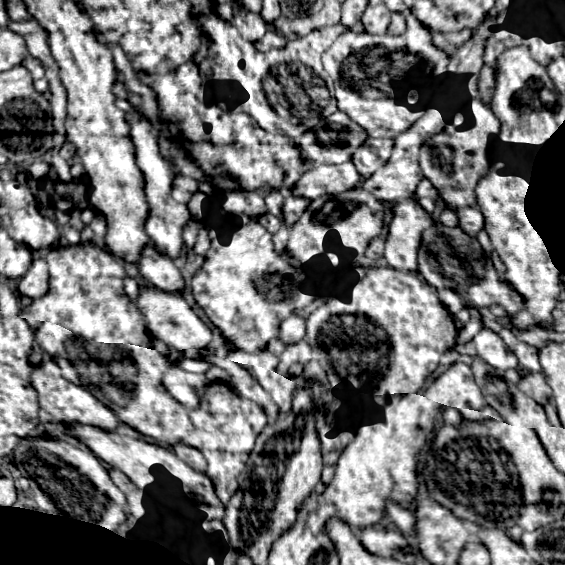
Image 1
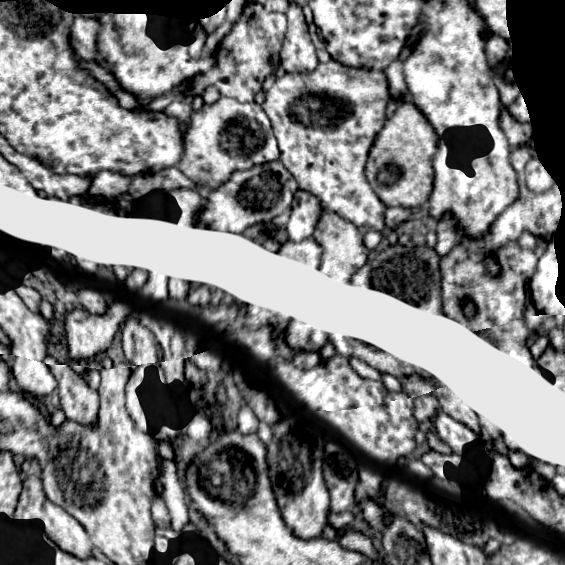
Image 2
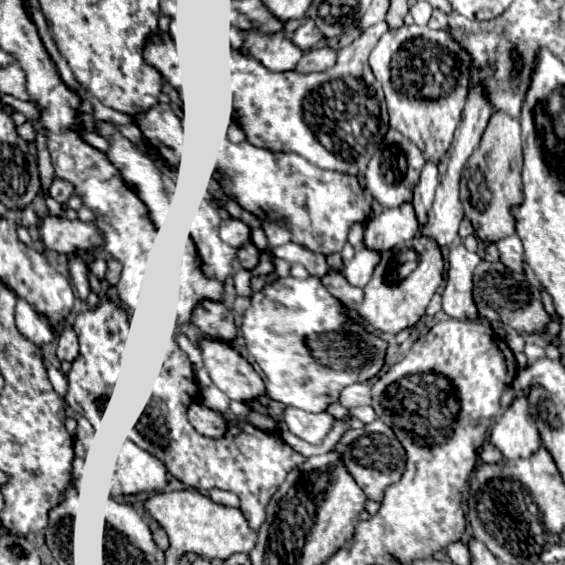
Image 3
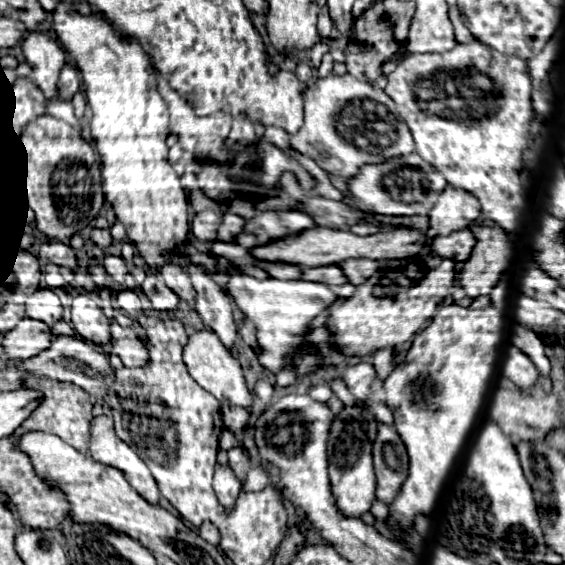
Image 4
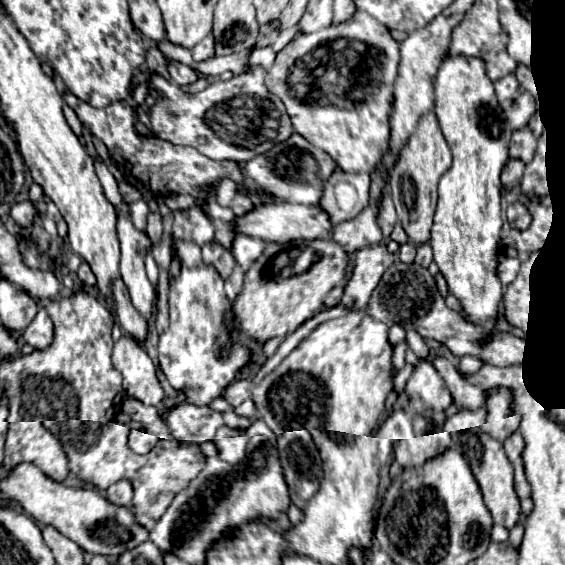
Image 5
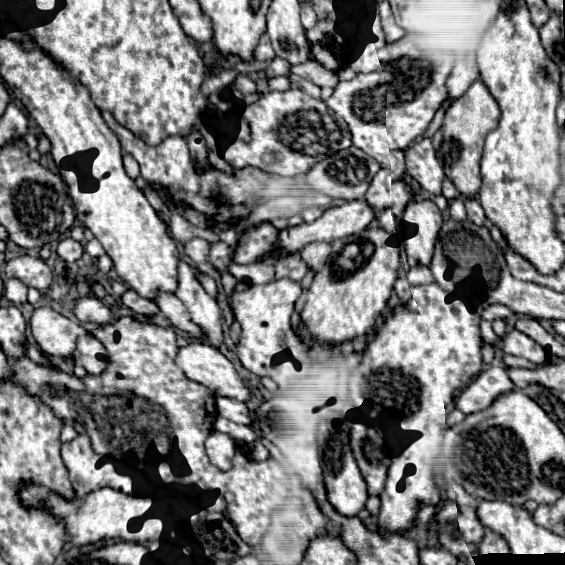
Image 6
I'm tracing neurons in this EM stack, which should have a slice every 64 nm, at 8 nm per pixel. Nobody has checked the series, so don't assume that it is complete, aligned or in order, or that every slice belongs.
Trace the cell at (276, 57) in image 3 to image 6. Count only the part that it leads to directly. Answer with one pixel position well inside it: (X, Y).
(244, 84)

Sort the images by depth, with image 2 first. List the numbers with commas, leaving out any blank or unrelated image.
2, 4, 6, 5, 1, 3

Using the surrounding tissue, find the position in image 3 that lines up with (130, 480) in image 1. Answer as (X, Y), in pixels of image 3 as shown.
(174, 538)

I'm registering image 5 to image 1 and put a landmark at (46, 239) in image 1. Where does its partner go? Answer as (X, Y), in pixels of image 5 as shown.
(45, 291)

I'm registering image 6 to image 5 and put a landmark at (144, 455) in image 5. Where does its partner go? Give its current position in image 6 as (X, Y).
(226, 461)

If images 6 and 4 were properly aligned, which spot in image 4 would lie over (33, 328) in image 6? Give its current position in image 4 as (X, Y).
(74, 314)

